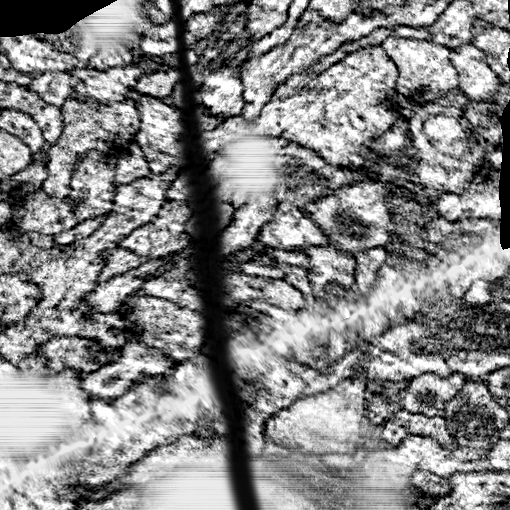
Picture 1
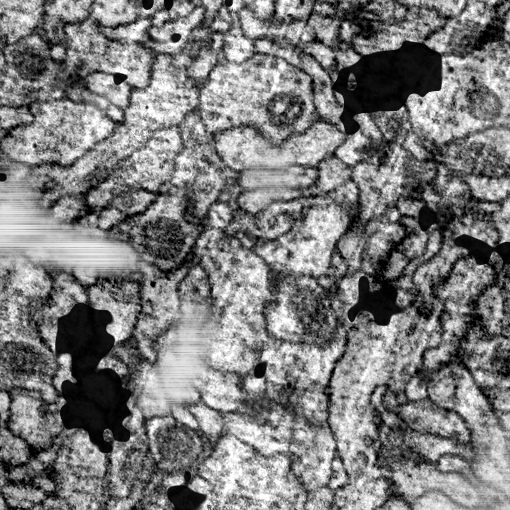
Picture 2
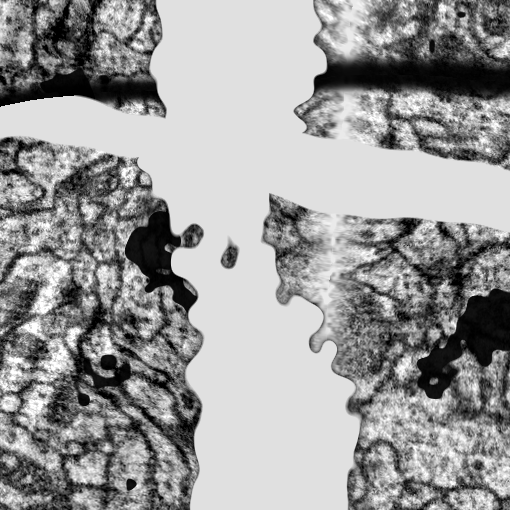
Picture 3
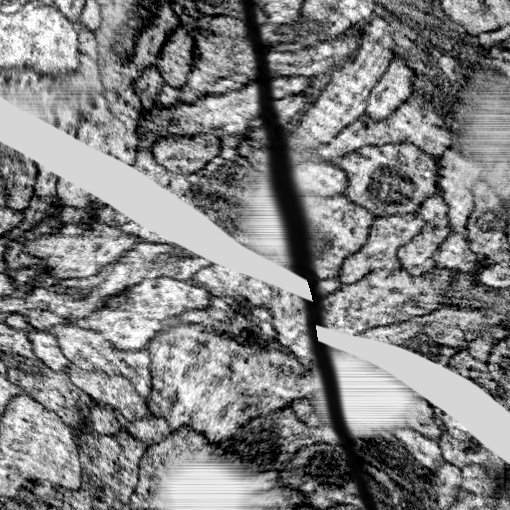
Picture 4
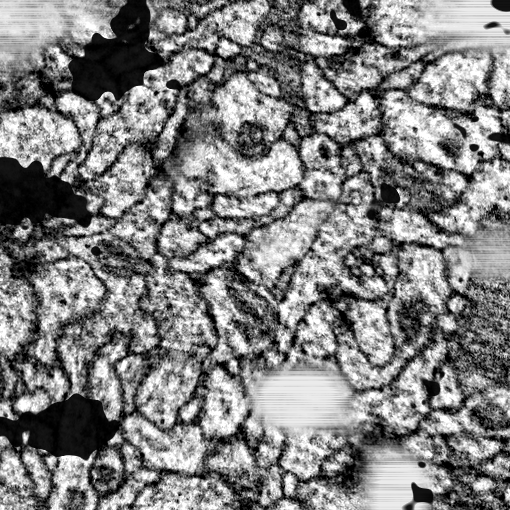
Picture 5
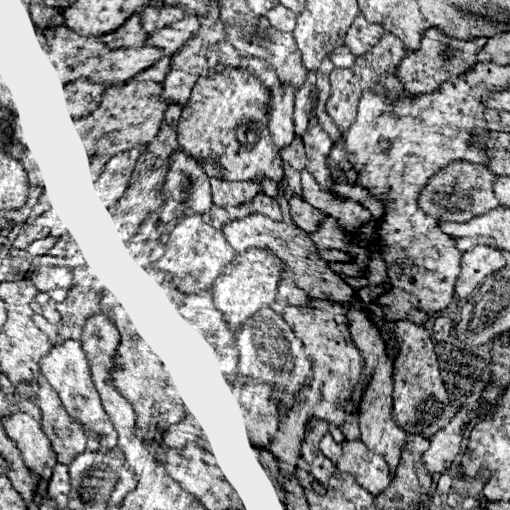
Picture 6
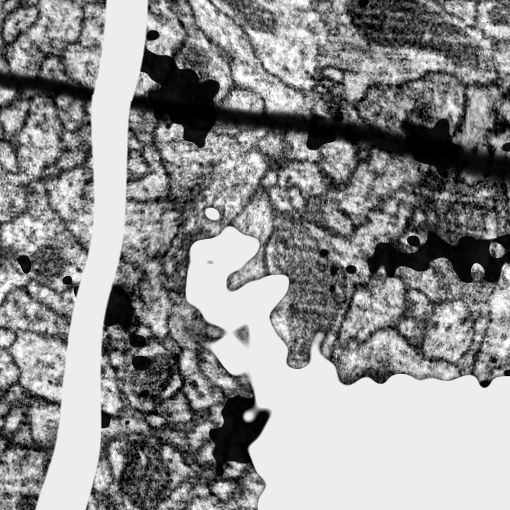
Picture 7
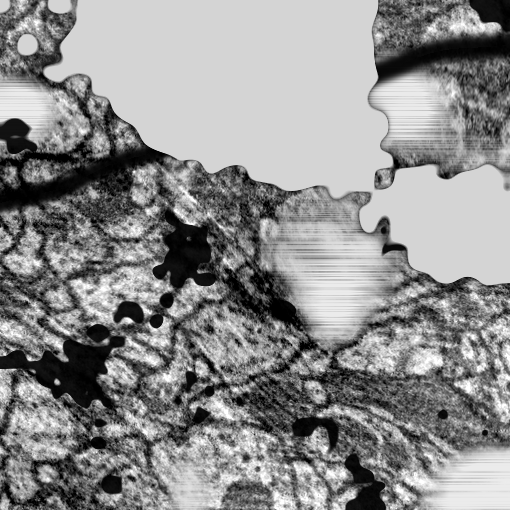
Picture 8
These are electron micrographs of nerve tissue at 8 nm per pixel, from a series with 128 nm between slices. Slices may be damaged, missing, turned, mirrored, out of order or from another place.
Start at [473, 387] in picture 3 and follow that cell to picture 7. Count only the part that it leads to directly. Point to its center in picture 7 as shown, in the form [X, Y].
[382, 303]

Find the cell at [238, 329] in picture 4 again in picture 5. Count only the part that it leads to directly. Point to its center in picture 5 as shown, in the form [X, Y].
[132, 369]

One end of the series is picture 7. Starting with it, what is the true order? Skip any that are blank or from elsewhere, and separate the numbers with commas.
7, 3, 6, 2, 5, 1, 8, 4

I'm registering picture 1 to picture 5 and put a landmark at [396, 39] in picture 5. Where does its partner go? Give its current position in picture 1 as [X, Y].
[299, 41]

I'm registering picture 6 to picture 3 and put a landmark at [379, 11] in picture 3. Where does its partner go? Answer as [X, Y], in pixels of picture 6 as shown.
[338, 41]

